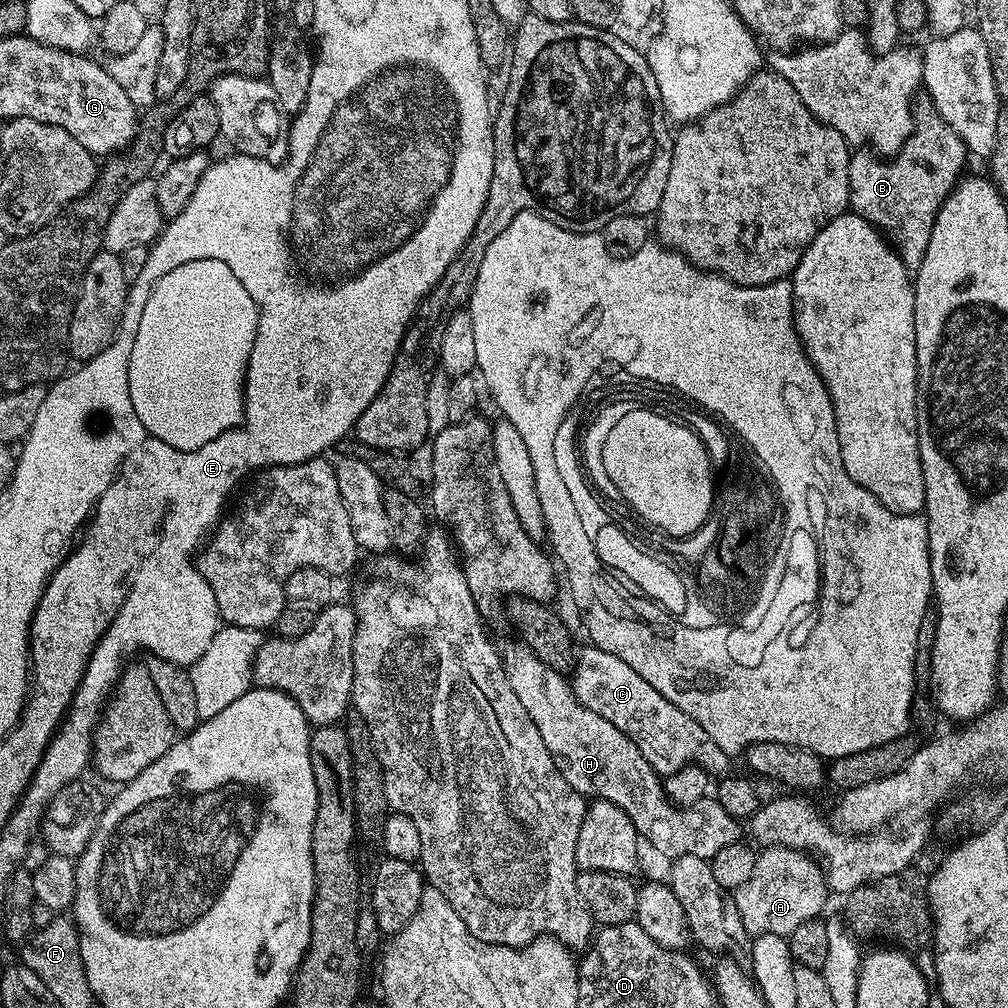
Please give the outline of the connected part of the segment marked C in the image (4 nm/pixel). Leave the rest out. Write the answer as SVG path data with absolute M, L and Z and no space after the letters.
M595 646L587 647L575 653L571 665L570 687L577 702L594 710L594 714L606 718L606 722L625 732L640 747L640 753L644 757L657 756L664 760L667 756L676 756L680 752L681 761L691 761L692 751L696 748L696 736L698 737L696 720L690 718L690 714L678 710L674 702L662 698L662 694L658 694L658 690L654 690L654 686L650 686L642 674L630 670L622 658Z

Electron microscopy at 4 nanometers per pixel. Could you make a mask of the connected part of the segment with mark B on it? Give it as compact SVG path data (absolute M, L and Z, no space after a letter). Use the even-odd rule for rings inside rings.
M925 102L915 105L912 137L895 156L877 158L868 150L857 152L850 162L851 211L883 233L909 273L914 274L922 266L926 246L930 246L938 210L965 175L964 163L970 160L968 147L940 117L935 104Z

